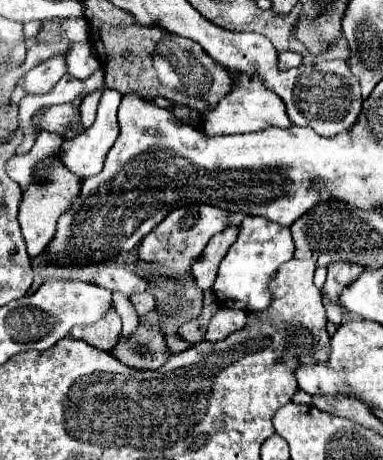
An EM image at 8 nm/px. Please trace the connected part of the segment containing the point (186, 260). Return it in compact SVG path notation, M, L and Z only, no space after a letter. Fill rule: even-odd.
M206 203L178 207L170 215L166 215L166 219L160 225L156 225L142 239L140 249L138 249L140 259L158 261L158 263L174 269L178 275L182 275L184 271L188 271L192 267L194 259L198 259L202 255L210 237L216 235L218 231L226 229L228 215L230 215L230 211L222 211L220 207L212 207L212 205L206 205Z

